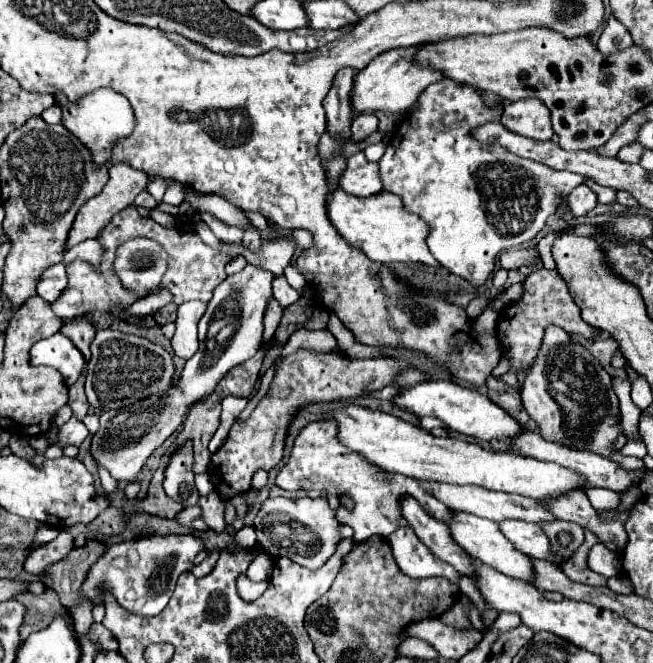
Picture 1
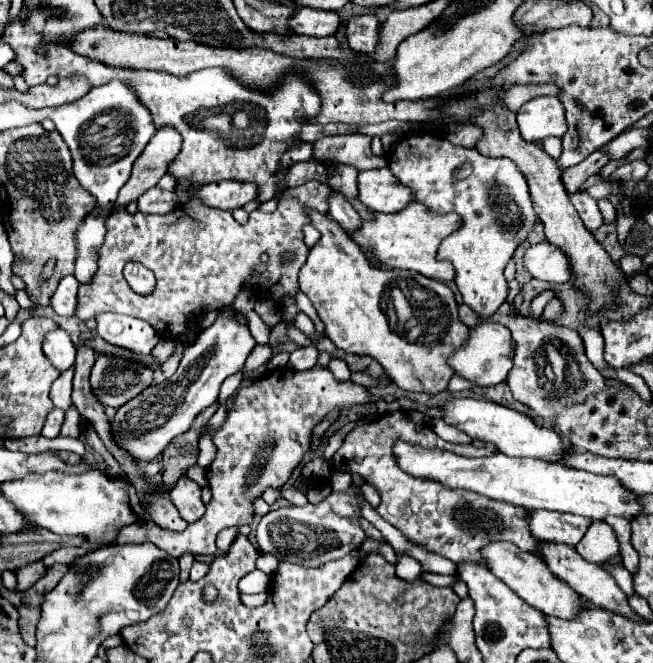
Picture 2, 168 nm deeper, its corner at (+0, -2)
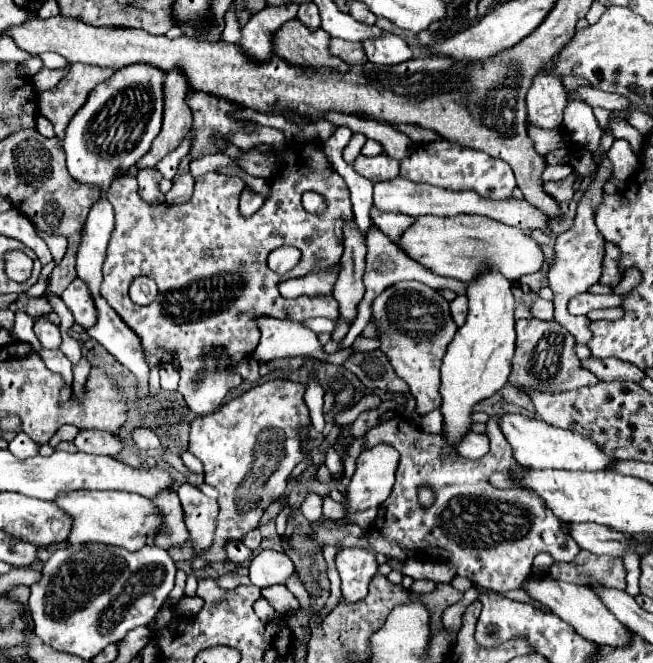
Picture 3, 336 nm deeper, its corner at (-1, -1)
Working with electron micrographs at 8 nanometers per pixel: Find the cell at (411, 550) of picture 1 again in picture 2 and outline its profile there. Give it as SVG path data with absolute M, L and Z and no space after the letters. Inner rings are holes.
M396 552L396 576L402 580L418 580L424 574L422 564L406 552Z

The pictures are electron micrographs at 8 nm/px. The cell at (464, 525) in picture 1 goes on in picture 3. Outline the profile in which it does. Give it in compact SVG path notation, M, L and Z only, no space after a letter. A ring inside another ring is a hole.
M529 577L523 583L523 589L543 605L547 605L557 617L561 617L565 623L569 623L579 635L585 639L603 645L603 647L627 647L631 643L631 631L601 603L599 595L591 587L581 587L581 585L571 585L571 583L561 583L553 581L551 577Z

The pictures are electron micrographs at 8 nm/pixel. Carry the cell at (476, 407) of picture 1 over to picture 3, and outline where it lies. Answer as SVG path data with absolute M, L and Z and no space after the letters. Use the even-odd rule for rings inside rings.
M501 415L501 429L505 433L505 439L513 447L513 455L519 465L531 467L531 469L567 469L567 471L607 471L613 469L617 459L609 457L593 443L589 437L557 429L553 425L547 425L543 419L529 419L525 415Z

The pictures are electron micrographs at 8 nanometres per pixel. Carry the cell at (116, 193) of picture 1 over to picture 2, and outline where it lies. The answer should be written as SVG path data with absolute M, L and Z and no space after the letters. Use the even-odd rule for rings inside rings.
M160 128L156 136L152 136L148 148L144 148L144 152L140 154L140 160L136 160L130 180L120 190L118 200L112 206L112 212L116 208L124 208L132 200L136 200L142 192L158 184L158 180L166 174L168 162L176 158L180 150L180 142L182 138L174 128Z

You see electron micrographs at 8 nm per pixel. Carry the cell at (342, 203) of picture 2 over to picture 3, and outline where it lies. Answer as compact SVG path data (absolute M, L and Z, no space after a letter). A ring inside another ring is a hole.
M349 223L345 227L345 253L341 257L341 273L337 277L337 285L333 287L333 297L339 303L339 317L343 317L343 321L349 325L357 317L357 305L361 303L365 293L363 273L365 273L363 235L355 227L355 223Z

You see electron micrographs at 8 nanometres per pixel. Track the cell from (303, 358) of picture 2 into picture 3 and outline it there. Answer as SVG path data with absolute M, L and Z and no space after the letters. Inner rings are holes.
M311 377L309 379L309 385L307 385L307 391L305 391L305 403L311 411L311 425L323 433L325 429L325 417L323 417L323 389L321 385Z

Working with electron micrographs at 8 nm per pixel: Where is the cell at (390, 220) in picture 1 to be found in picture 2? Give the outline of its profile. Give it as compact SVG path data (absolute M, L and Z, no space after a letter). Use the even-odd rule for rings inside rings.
M420 202L408 204L404 212L394 212L384 216L384 212L372 212L372 220L362 220L362 226L350 234L350 238L364 250L372 252L374 260L386 268L404 268L424 274L428 278L448 282L454 278L454 268L450 262L436 260L438 244L460 226L460 216L430 216L426 206Z

